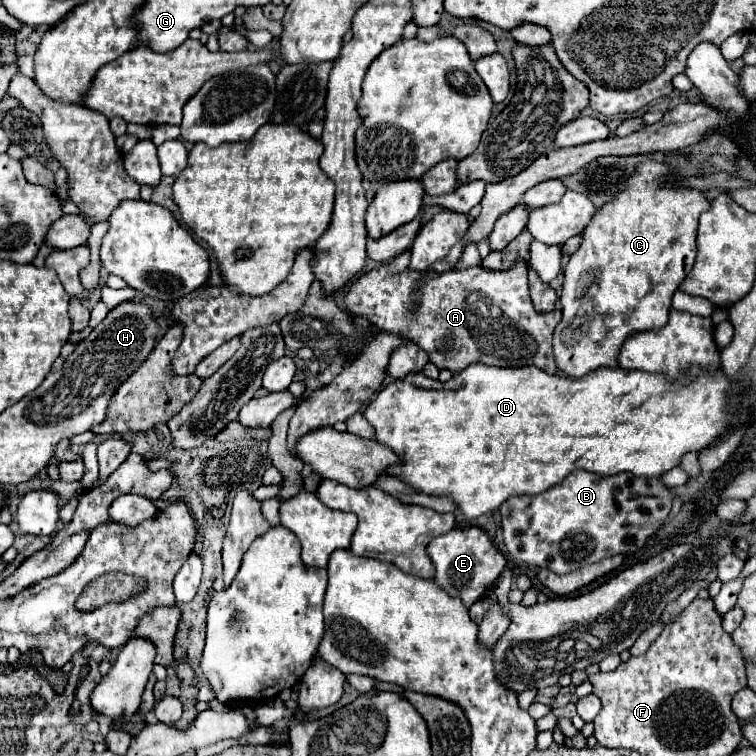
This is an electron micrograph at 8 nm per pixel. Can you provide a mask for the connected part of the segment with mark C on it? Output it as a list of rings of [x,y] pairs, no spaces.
[[[645,161],[629,179],[623,193],[603,205],[593,221],[583,231],[583,241],[577,253],[571,255],[565,267],[565,281],[561,301],[561,323],[553,333],[553,355],[561,375],[581,379],[599,367],[619,367],[619,351],[627,337],[641,331],[659,331],[665,327],[671,297],[687,277],[697,257],[695,233],[697,221],[709,209],[709,199],[695,189],[677,189],[667,185],[667,165]]]

